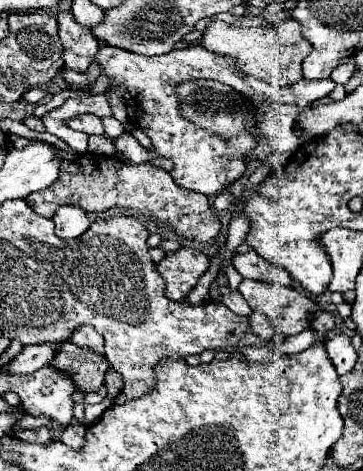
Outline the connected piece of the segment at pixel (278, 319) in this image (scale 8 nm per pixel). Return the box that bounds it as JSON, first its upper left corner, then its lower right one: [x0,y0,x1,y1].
[238,279,318,337]

